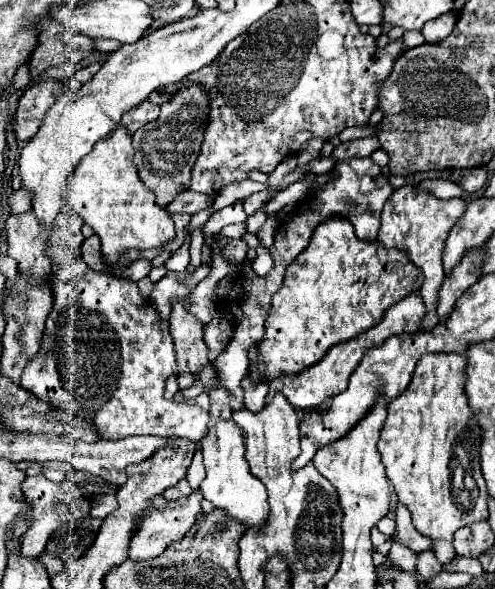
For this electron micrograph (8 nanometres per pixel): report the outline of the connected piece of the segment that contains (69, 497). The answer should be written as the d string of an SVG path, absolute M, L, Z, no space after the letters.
M34 475L34 477L26 477L22 483L22 493L28 497L28 501L32 503L32 519L30 519L30 529L24 535L24 545L22 551L28 557L38 557L44 547L48 537L52 535L52 531L56 527L62 527L64 523L70 523L74 519L84 519L90 513L92 507L92 499L86 497L78 485L74 485L72 481L62 481L62 483L52 483L48 481L44 475Z

